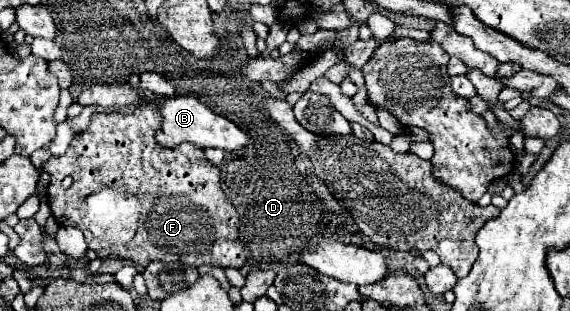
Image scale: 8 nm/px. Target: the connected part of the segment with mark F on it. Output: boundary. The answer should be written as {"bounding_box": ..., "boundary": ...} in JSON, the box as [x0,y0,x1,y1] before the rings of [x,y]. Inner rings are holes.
{"bounding_box":[43,102,245,268],"boundary":[[[143,102],[129,114],[121,114],[119,110],[93,114],[87,130],[75,134],[67,152],[63,156],[51,156],[43,164],[43,170],[51,174],[47,200],[57,224],[77,226],[85,234],[87,246],[99,258],[119,256],[129,258],[139,266],[161,260],[167,264],[181,262],[193,266],[211,264],[241,268],[245,264],[245,252],[239,244],[239,216],[221,188],[219,168],[213,166],[197,146],[179,144],[175,148],[165,148],[157,144],[155,132],[159,130],[159,124],[161,112],[155,102]],[[65,176],[73,178],[69,188],[61,186]]]}

